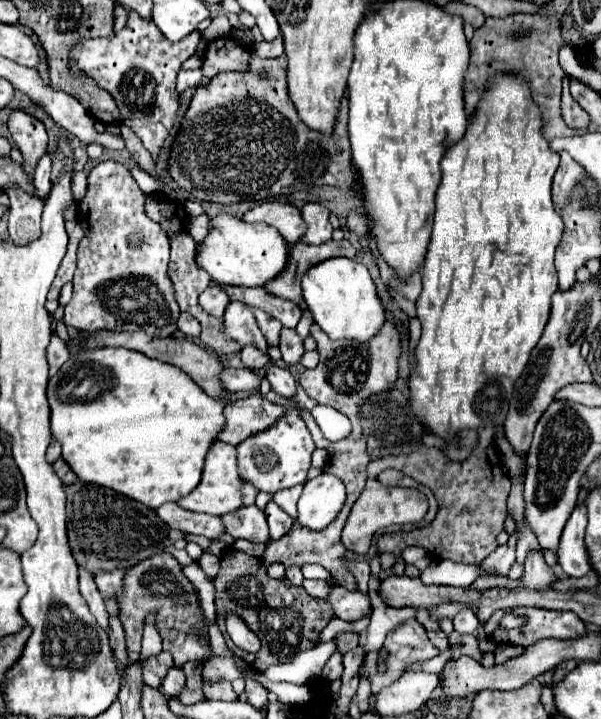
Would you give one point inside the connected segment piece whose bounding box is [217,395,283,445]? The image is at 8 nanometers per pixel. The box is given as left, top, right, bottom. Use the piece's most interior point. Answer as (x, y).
(242, 418)

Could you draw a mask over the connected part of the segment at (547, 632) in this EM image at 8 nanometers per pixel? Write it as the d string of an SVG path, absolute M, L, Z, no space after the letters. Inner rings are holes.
M515 607L511 609L515 615L527 615L529 621L519 629L499 629L499 623L505 611L497 611L485 623L485 633L497 643L511 645L531 645L539 639L577 639L585 635L585 623L573 611L549 611L539 607Z

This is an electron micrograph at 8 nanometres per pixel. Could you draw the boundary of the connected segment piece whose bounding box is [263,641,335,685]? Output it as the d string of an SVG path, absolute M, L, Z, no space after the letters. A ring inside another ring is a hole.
M321 643L309 651L303 651L295 655L291 663L285 665L275 665L263 671L263 675L269 681L289 681L289 683L299 683L299 685L309 685L317 677L321 677L321 669L335 651L335 643Z

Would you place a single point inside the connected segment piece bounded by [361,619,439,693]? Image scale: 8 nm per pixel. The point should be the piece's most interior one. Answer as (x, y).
(408, 643)

